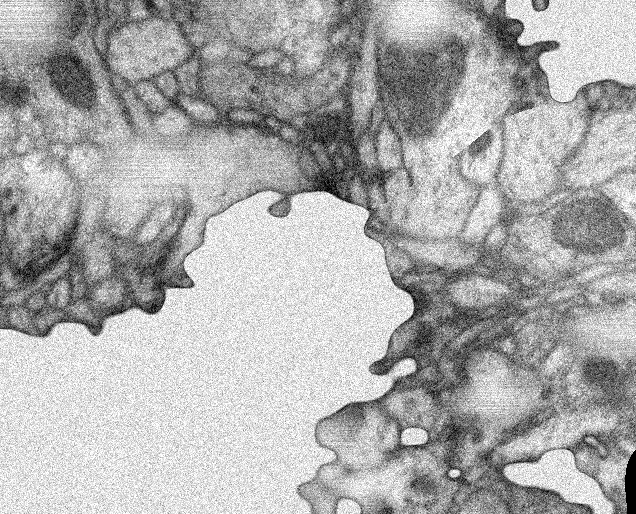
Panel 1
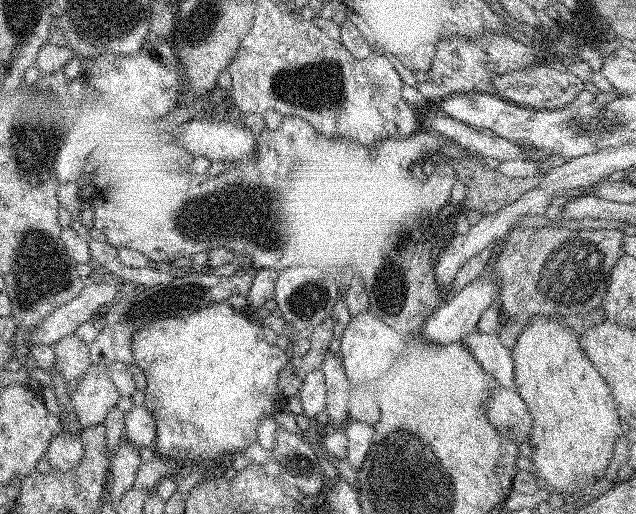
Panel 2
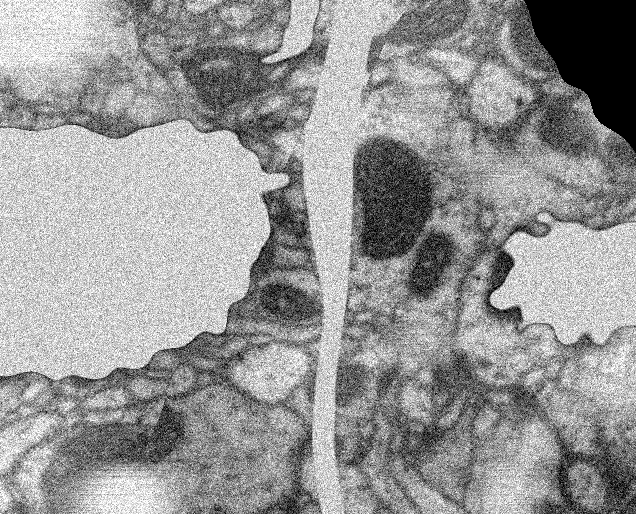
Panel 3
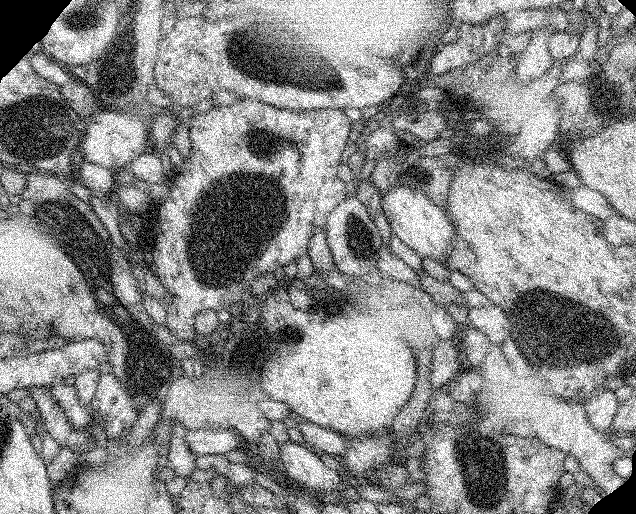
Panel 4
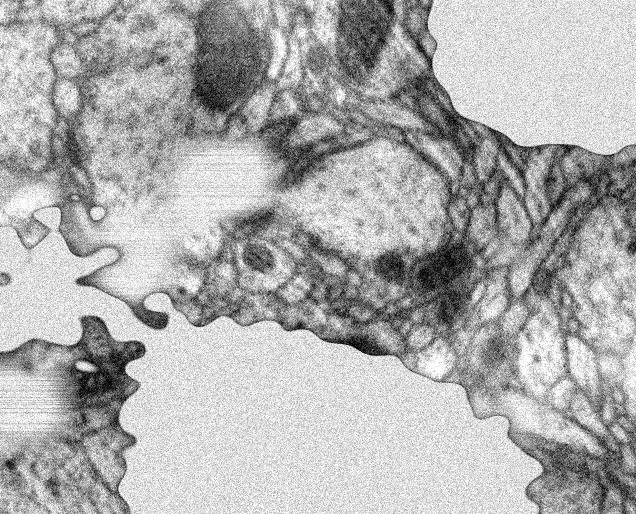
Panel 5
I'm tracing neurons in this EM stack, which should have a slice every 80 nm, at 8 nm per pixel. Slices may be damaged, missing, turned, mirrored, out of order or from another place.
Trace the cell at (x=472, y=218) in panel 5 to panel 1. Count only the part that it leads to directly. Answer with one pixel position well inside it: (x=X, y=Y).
(x=127, y=209)

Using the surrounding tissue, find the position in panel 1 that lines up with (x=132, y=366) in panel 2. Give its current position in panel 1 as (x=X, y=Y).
(x=180, y=223)

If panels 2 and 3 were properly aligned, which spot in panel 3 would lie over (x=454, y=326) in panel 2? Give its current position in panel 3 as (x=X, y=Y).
(x=302, y=465)

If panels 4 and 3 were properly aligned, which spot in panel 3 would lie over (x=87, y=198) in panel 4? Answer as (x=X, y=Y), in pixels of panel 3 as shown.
(x=454, y=53)

